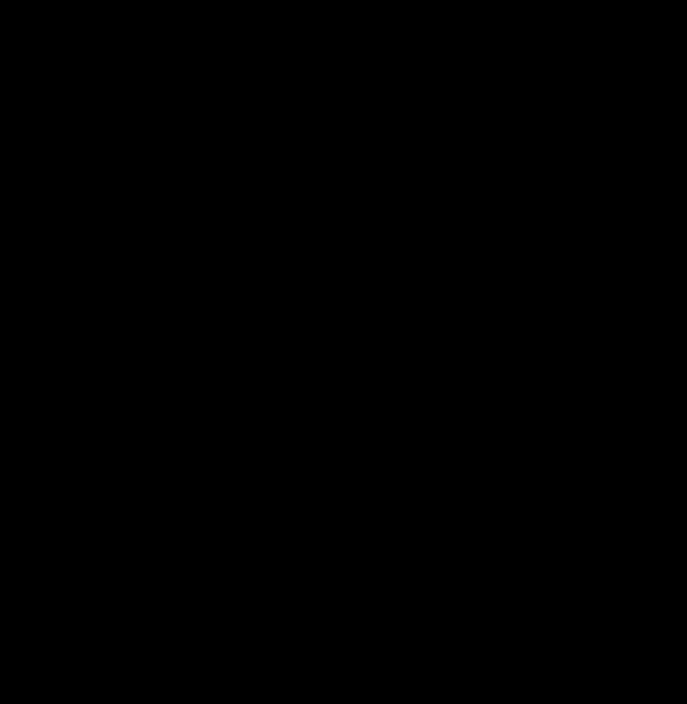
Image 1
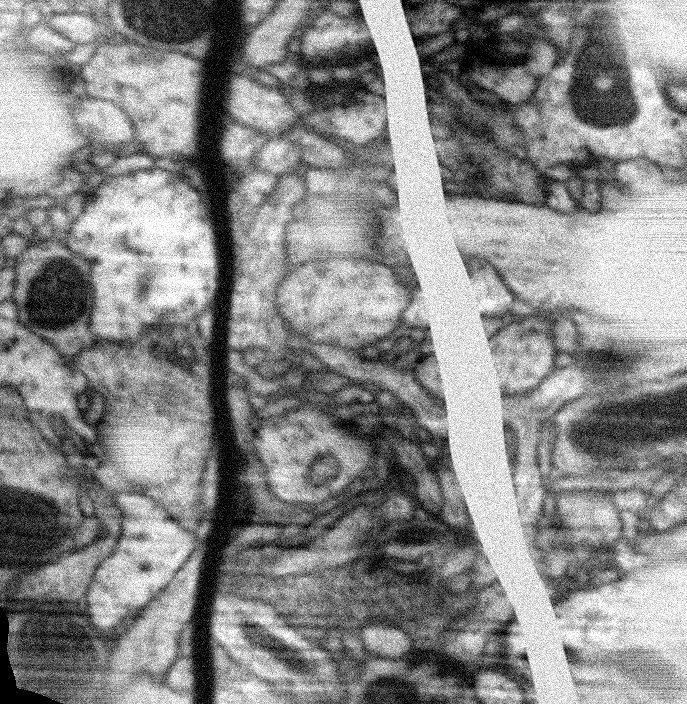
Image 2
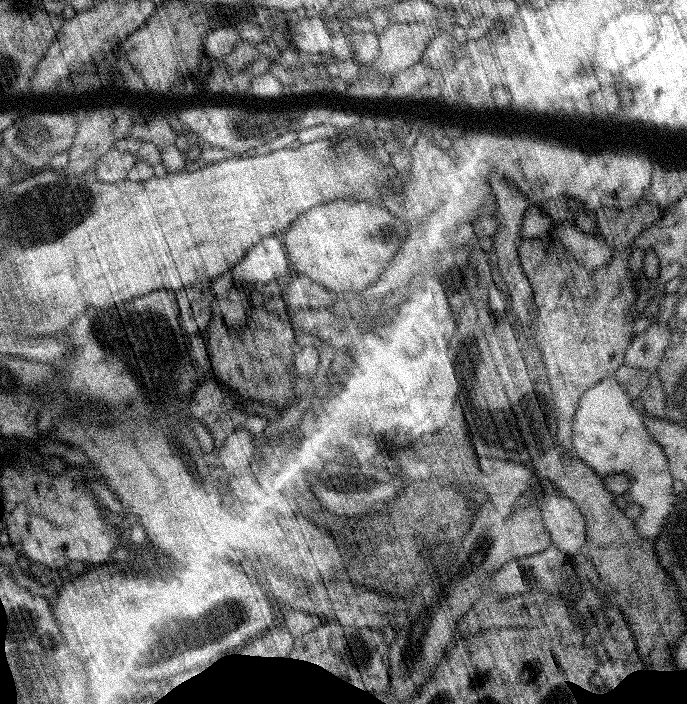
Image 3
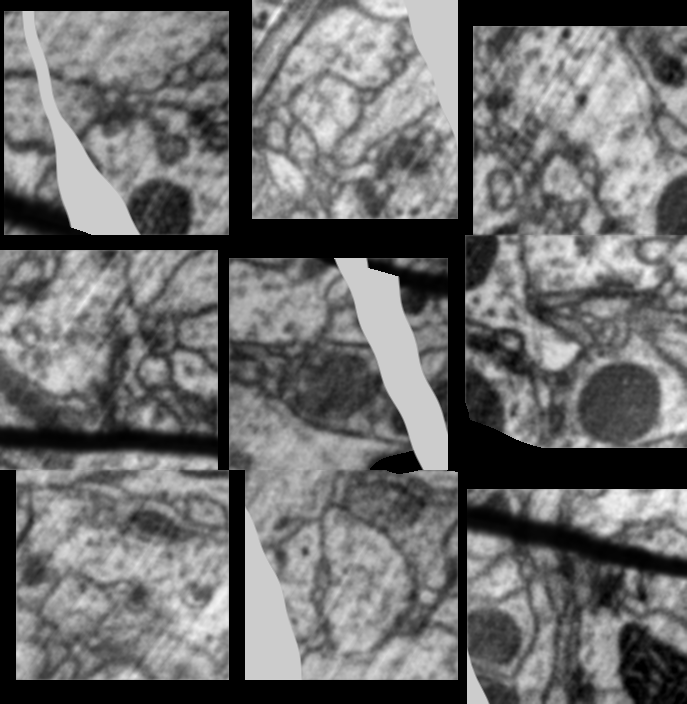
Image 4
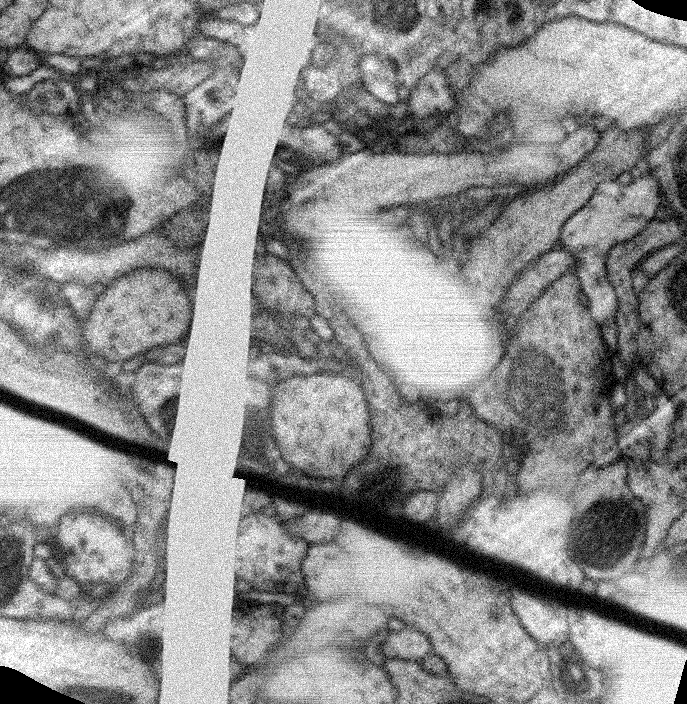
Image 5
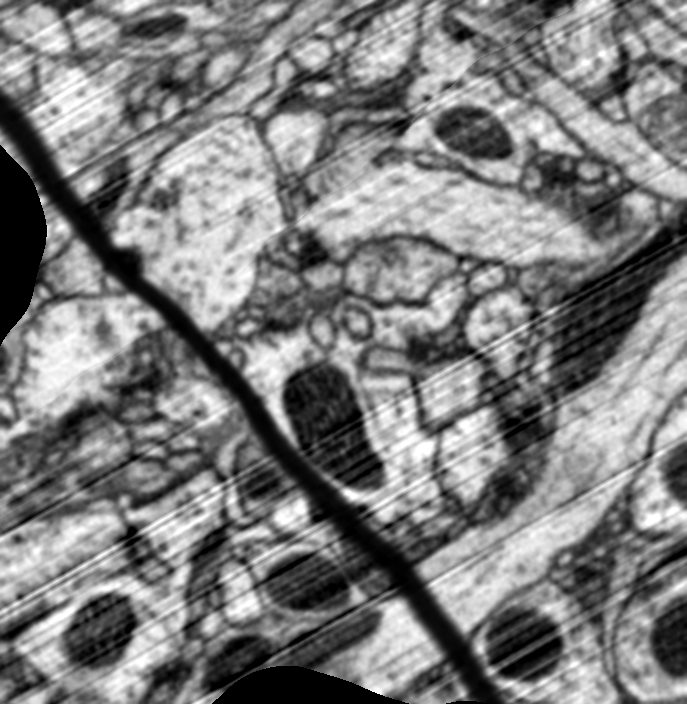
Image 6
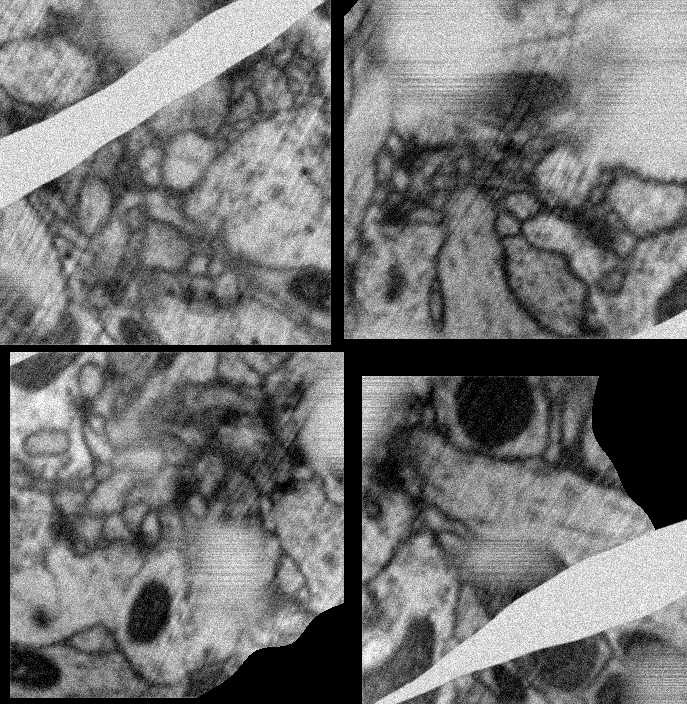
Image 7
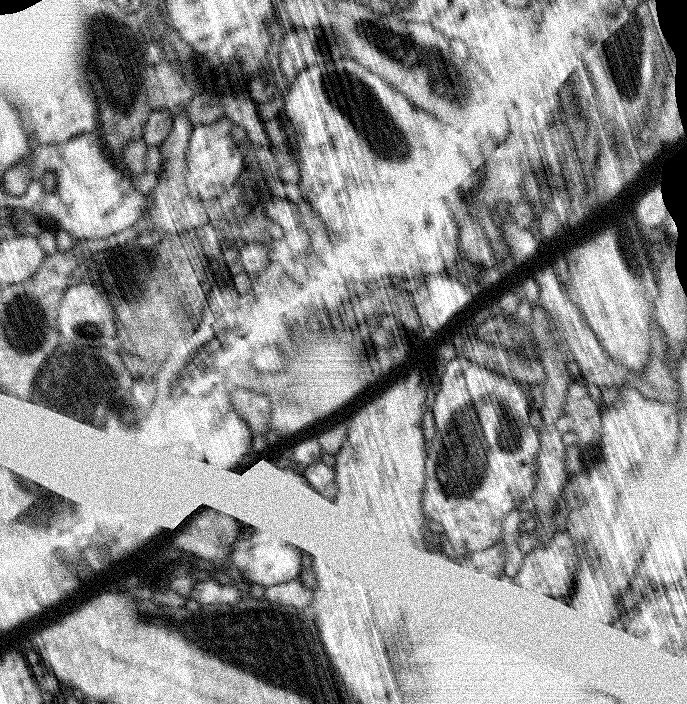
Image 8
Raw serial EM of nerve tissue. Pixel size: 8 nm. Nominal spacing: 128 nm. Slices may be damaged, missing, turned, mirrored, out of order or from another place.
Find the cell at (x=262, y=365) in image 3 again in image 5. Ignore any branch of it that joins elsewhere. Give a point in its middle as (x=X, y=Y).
(x=145, y=308)

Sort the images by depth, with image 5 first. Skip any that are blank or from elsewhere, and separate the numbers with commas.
5, 2, 3, 8, 6, 7, 4

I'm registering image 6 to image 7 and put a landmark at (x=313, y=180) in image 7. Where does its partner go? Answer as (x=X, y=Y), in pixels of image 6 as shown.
(x=198, y=259)

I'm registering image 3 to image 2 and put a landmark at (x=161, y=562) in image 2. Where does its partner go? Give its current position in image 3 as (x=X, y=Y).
(x=596, y=445)

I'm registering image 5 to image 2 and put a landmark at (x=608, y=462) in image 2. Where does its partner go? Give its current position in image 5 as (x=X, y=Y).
(x=95, y=172)

